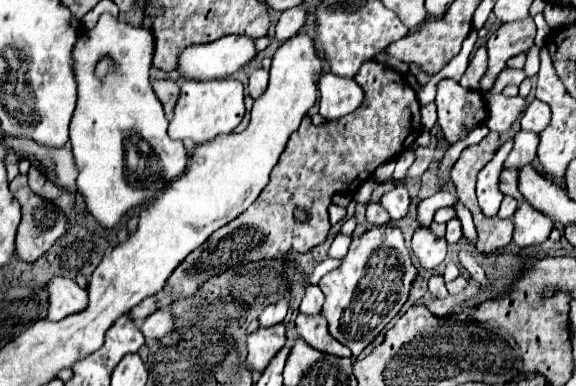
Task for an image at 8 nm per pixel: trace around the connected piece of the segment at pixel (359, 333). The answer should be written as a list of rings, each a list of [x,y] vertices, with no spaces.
[[[380,226],[352,238],[350,250],[340,268],[328,272],[318,282],[326,296],[322,316],[328,320],[330,334],[358,356],[380,330],[398,314],[408,298],[416,268],[410,260],[402,232],[392,226]]]

